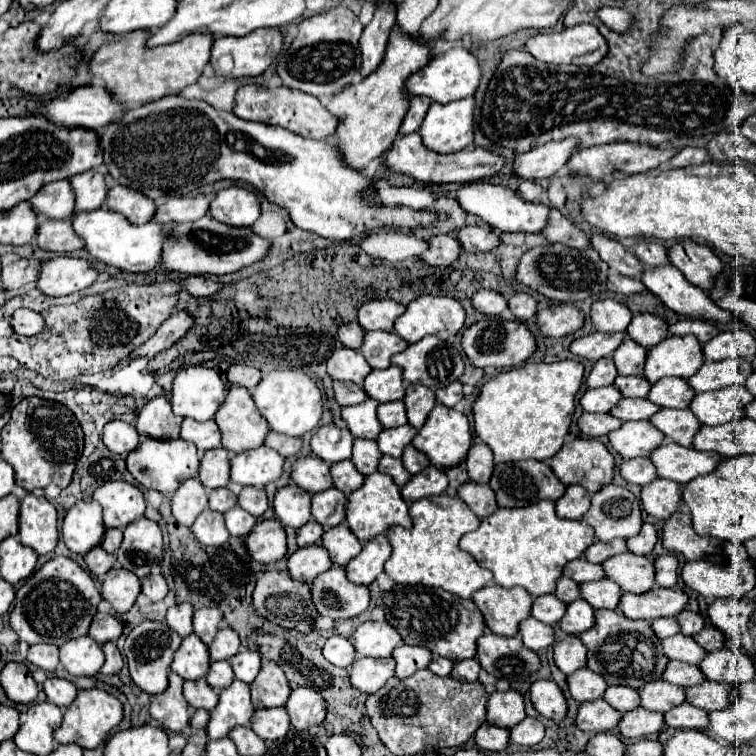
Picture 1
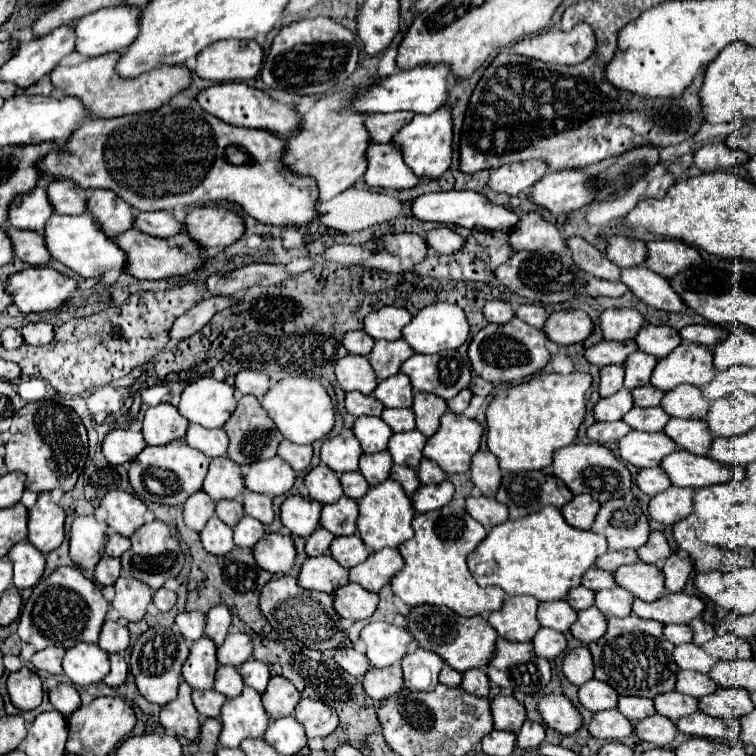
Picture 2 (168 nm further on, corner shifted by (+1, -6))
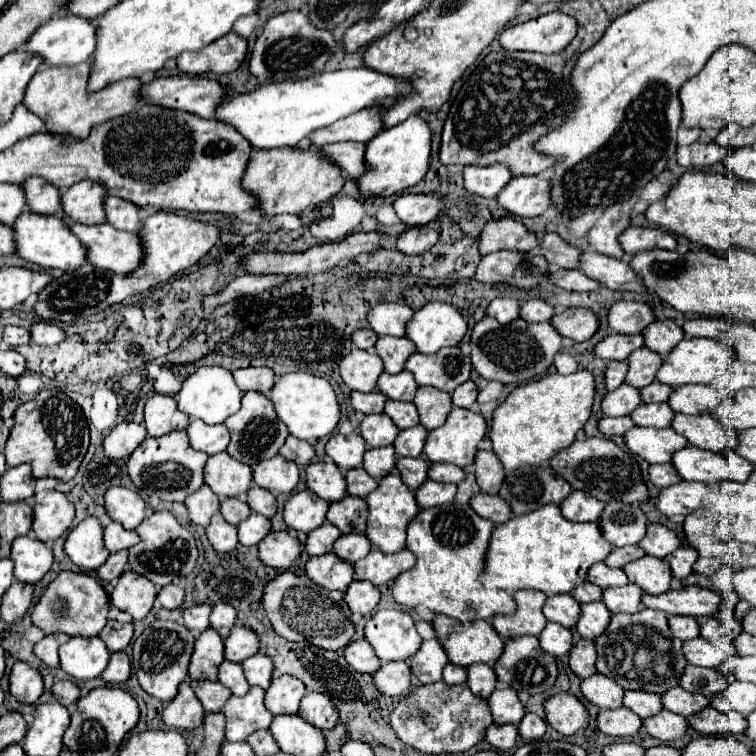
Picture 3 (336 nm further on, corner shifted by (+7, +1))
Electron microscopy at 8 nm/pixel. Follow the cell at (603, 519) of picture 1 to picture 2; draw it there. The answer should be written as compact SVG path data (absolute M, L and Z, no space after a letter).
M623 498L601 504L591 530L607 538L609 550L637 550L647 542L651 532L641 508L625 502Z

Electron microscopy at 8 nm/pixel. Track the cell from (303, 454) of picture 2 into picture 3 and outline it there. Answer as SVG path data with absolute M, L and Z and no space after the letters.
M289 435L285 445L281 447L281 455L295 461L297 465L307 465L315 457L315 449L309 441L303 441L303 439L297 439L297 437Z

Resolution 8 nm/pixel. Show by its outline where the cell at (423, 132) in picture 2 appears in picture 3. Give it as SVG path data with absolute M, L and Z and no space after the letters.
M411 115L403 123L377 133L365 149L365 161L367 171L357 177L357 187L361 197L391 197L401 193L403 189L417 185L429 167L429 155L431 155L431 131L419 115Z

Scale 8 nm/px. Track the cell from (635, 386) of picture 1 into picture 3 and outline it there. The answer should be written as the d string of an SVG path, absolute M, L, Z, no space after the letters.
M653 381L651 385L647 385L647 387L641 389L643 403L663 403L663 401L669 399L671 393L673 393L673 387L663 385L663 383L659 383L659 381Z

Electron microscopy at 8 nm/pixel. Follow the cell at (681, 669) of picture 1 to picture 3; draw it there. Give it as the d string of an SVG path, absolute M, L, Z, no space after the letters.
M687 665L685 673L681 677L681 687L691 693L703 693L707 697L723 691L733 681L731 675L723 675L717 669L705 669Z

